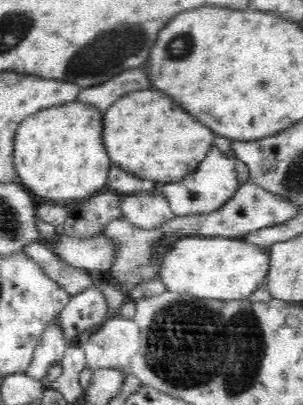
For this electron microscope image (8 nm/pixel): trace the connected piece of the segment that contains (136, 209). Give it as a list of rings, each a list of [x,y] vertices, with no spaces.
[[[158,188],[147,193],[122,196],[120,209],[130,223],[145,230],[158,227],[175,216],[169,201]]]

